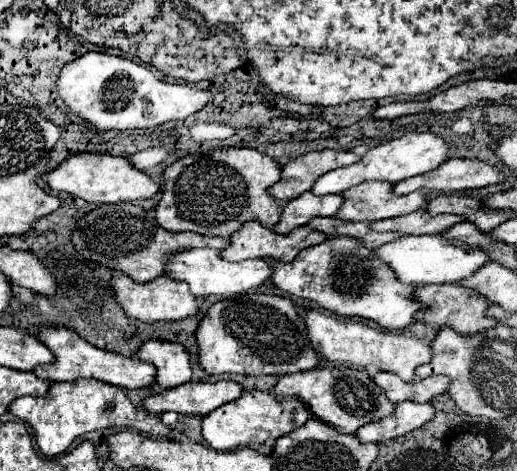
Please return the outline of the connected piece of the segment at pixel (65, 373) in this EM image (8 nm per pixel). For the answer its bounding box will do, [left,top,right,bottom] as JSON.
[34,328,156,390]

